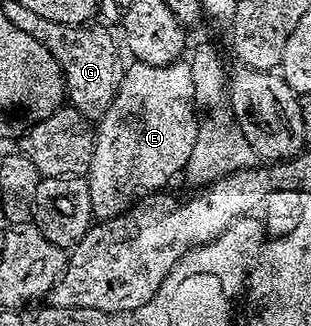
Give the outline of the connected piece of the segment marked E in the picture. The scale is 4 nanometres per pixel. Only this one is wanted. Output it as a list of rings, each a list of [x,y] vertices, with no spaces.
[[[185,60],[173,65],[134,61],[125,66],[112,107],[104,111],[94,130],[88,180],[95,218],[120,215],[142,198],[165,190],[166,181],[185,170],[198,134],[194,109],[192,71]]]

